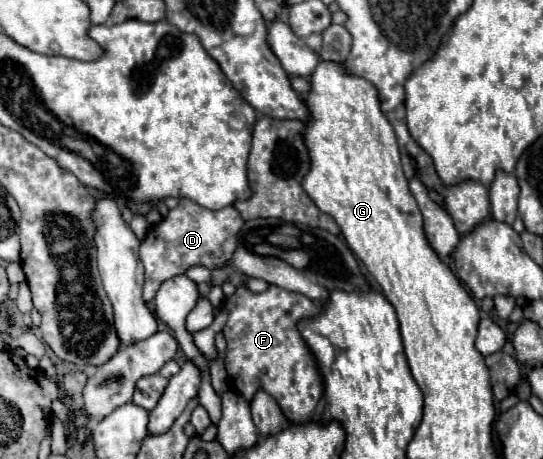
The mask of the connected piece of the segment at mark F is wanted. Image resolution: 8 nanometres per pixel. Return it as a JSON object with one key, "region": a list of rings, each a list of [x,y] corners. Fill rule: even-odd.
{"region":[[[238,285],[234,295],[226,297],[220,309],[228,313],[222,333],[226,339],[224,367],[230,387],[248,403],[256,391],[262,389],[272,395],[292,423],[308,423],[324,389],[316,361],[296,329],[296,323],[304,317],[318,315],[318,303],[276,285],[270,285],[262,293],[252,293],[246,285]]]}

